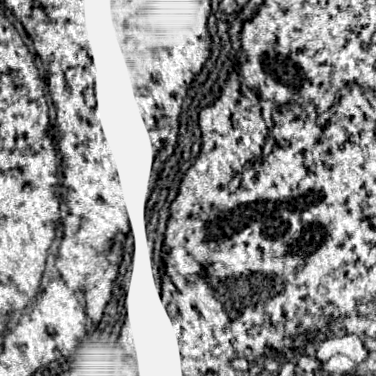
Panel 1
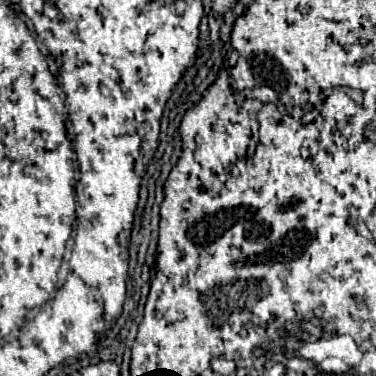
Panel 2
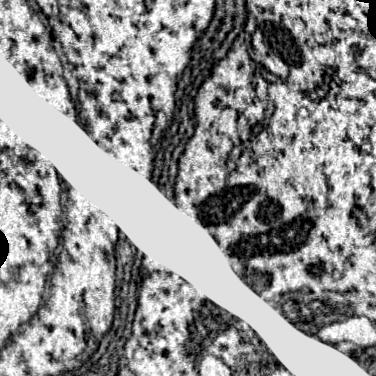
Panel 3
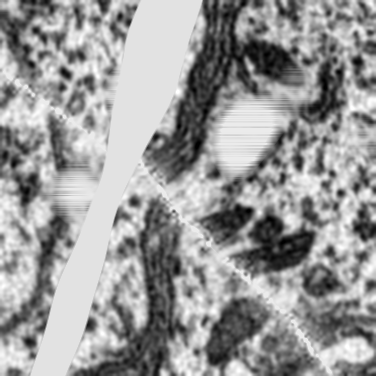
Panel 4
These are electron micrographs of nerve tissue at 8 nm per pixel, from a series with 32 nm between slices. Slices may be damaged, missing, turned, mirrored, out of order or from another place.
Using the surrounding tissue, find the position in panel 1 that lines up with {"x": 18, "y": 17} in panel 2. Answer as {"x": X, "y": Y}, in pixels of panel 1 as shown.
{"x": 6, "y": 20}

